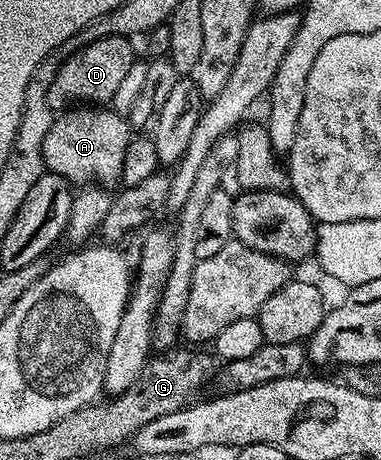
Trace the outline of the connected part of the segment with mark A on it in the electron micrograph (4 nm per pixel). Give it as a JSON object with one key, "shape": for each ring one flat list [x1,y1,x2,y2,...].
{"shape":[[74,106,62,111,47,130,47,138,43,138,43,162,48,171,59,174,74,186,92,185,96,182,102,186,112,186,121,179,124,154,131,139,128,119,109,106]]}

